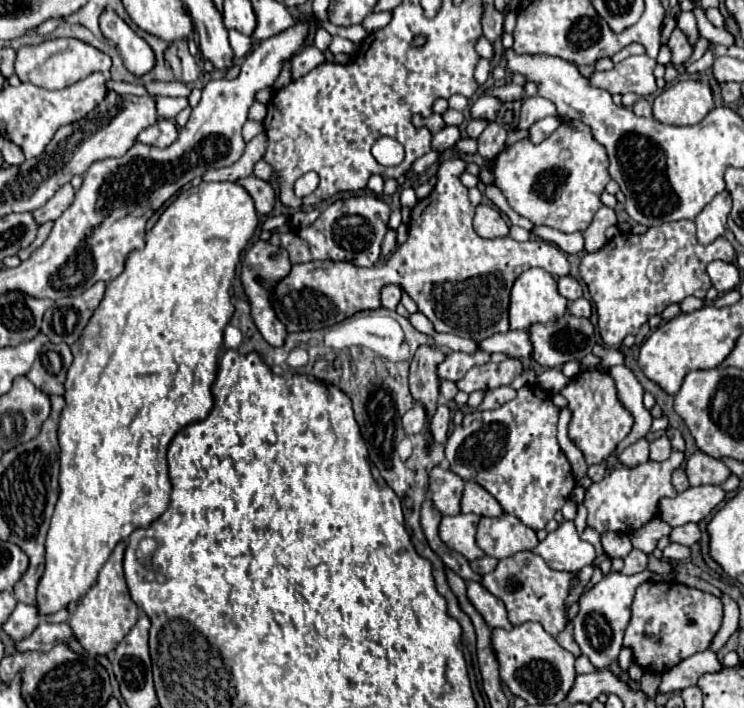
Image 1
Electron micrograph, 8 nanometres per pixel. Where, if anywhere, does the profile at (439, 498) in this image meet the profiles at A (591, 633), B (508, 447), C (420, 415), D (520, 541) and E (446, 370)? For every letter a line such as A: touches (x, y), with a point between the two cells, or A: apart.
A: apart
B: touches (457, 474)
C: apart
D: apart
E: apart

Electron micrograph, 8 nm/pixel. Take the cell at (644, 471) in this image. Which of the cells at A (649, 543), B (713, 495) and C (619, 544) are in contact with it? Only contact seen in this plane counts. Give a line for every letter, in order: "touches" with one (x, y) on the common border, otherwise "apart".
A: touches (643, 525)
B: touches (659, 499)
C: touches (616, 531)

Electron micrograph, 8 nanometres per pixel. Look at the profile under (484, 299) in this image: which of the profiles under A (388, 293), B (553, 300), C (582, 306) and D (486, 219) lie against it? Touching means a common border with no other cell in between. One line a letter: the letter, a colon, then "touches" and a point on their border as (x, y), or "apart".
A: touches (384, 286)
B: touches (513, 283)
C: apart
D: touches (478, 233)

